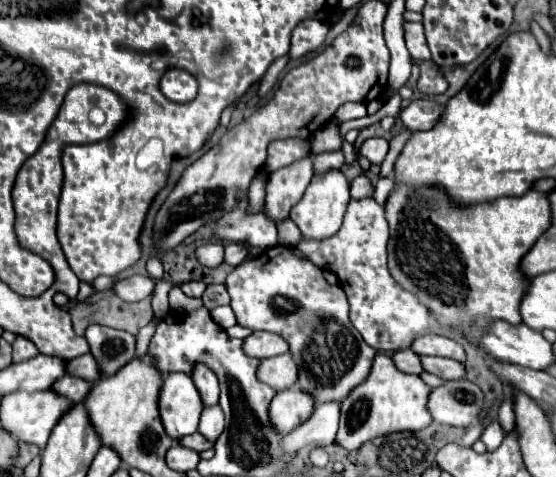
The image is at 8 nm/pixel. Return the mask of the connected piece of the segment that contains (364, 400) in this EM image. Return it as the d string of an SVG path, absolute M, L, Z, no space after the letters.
M378 353L368 379L352 389L352 393L342 401L336 443L346 449L358 449L362 443L380 435L388 435L392 431L420 431L428 427L432 423L426 407L430 391L432 387L428 387L418 375L400 373L390 357Z

